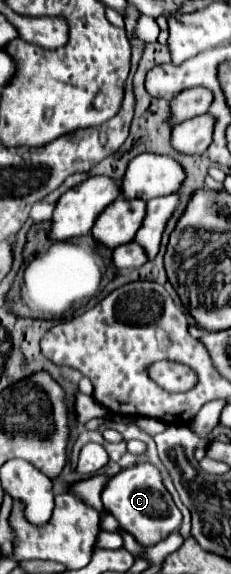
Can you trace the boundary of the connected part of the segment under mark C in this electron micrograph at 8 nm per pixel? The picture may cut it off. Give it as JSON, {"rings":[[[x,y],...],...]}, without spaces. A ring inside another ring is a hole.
{"rings":[[[152,464],[132,466],[110,478],[110,482],[102,492],[102,504],[120,522],[120,526],[130,530],[130,534],[143,546],[164,540],[170,532],[176,532],[182,524],[182,514],[172,502],[168,490],[164,488],[160,472]]]}

